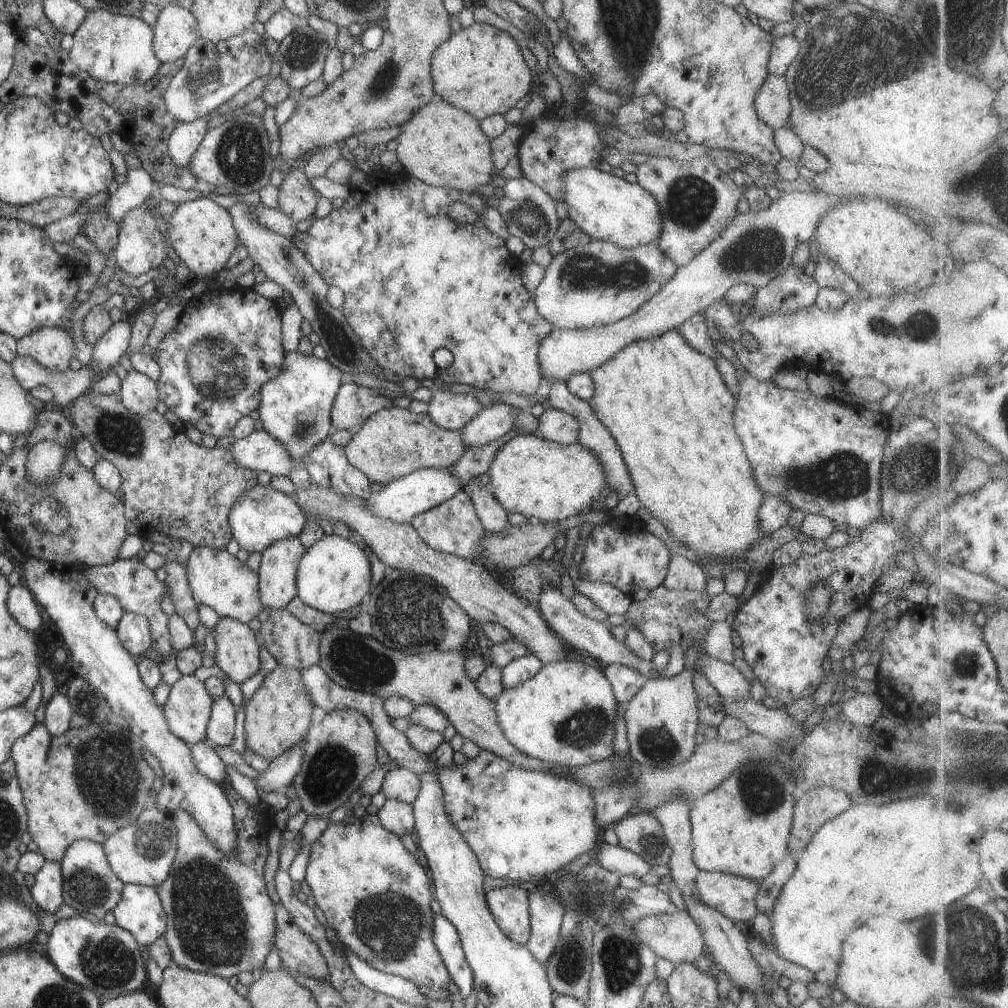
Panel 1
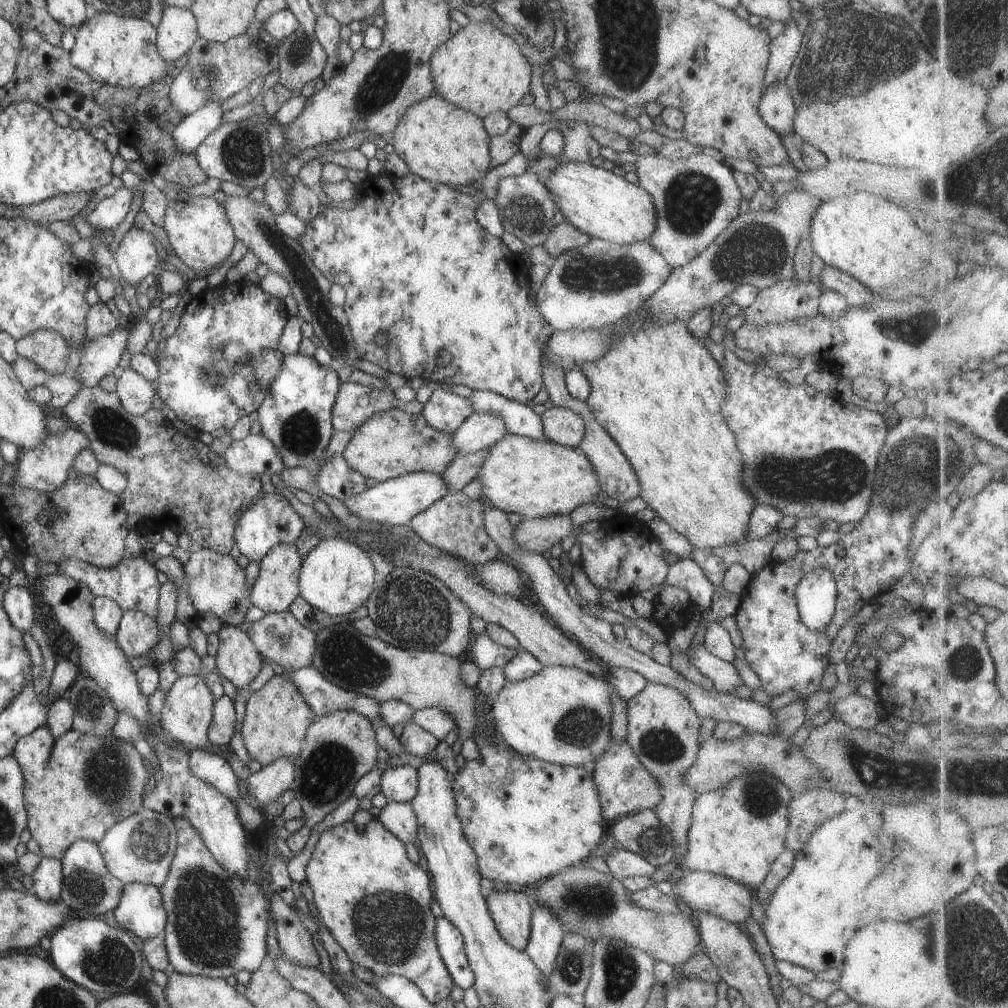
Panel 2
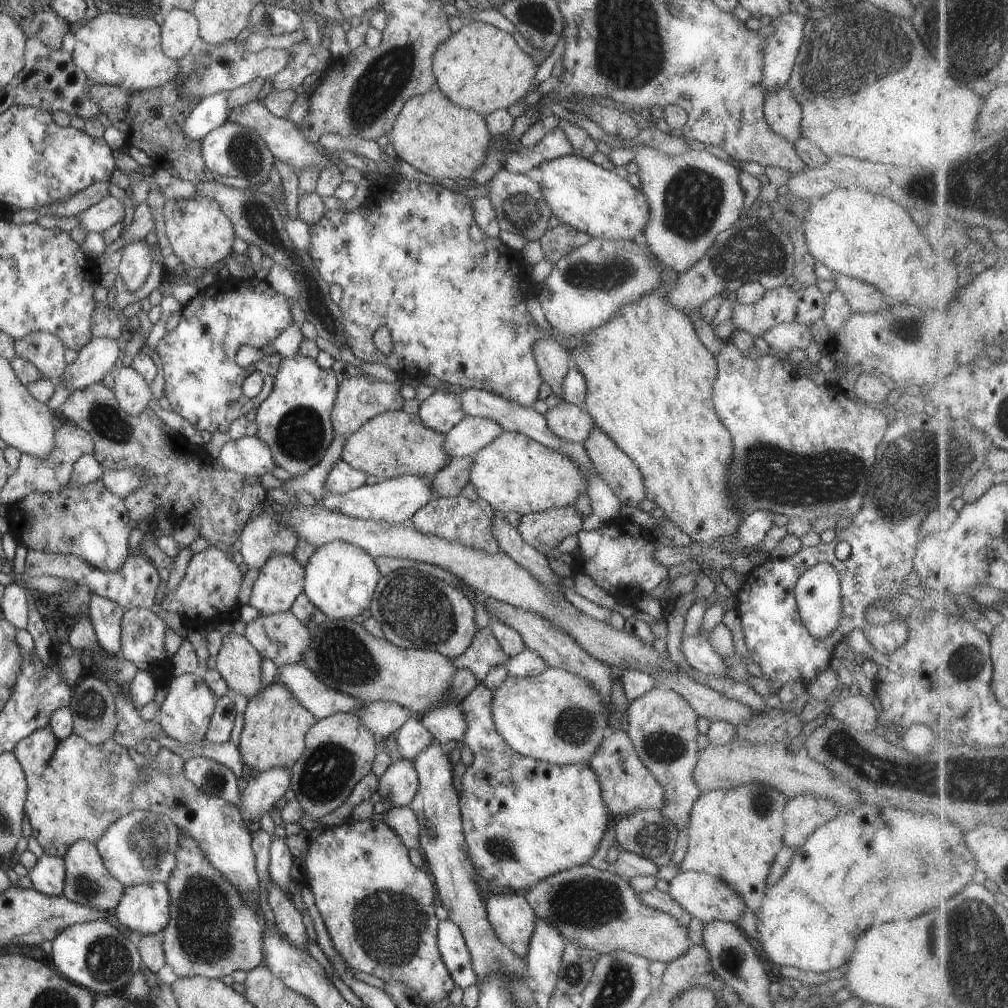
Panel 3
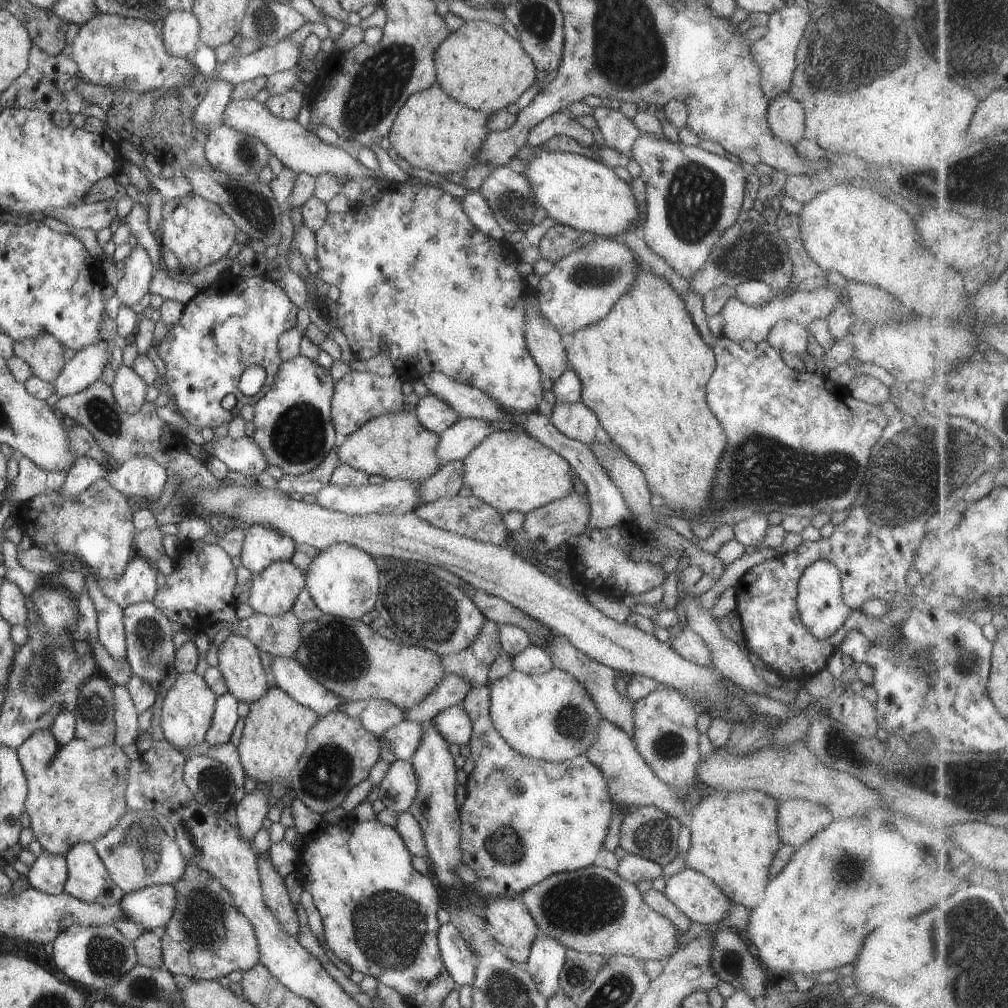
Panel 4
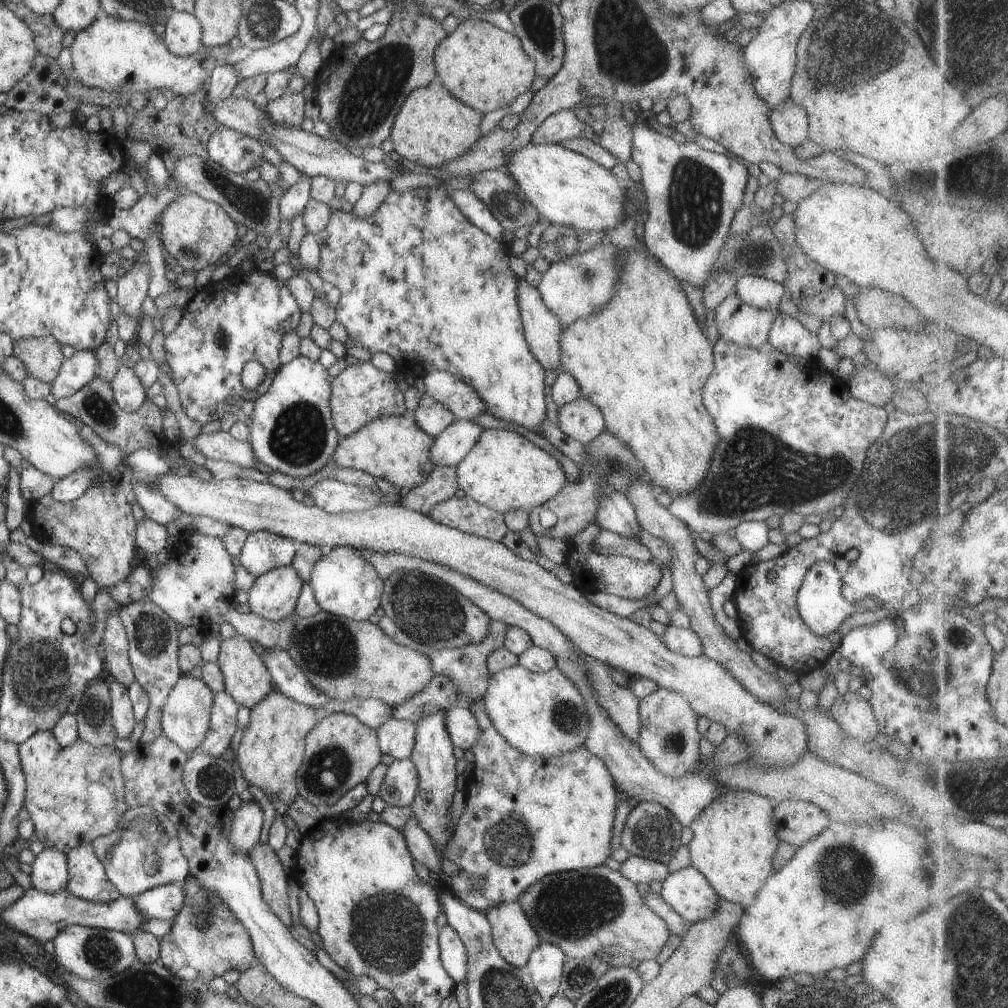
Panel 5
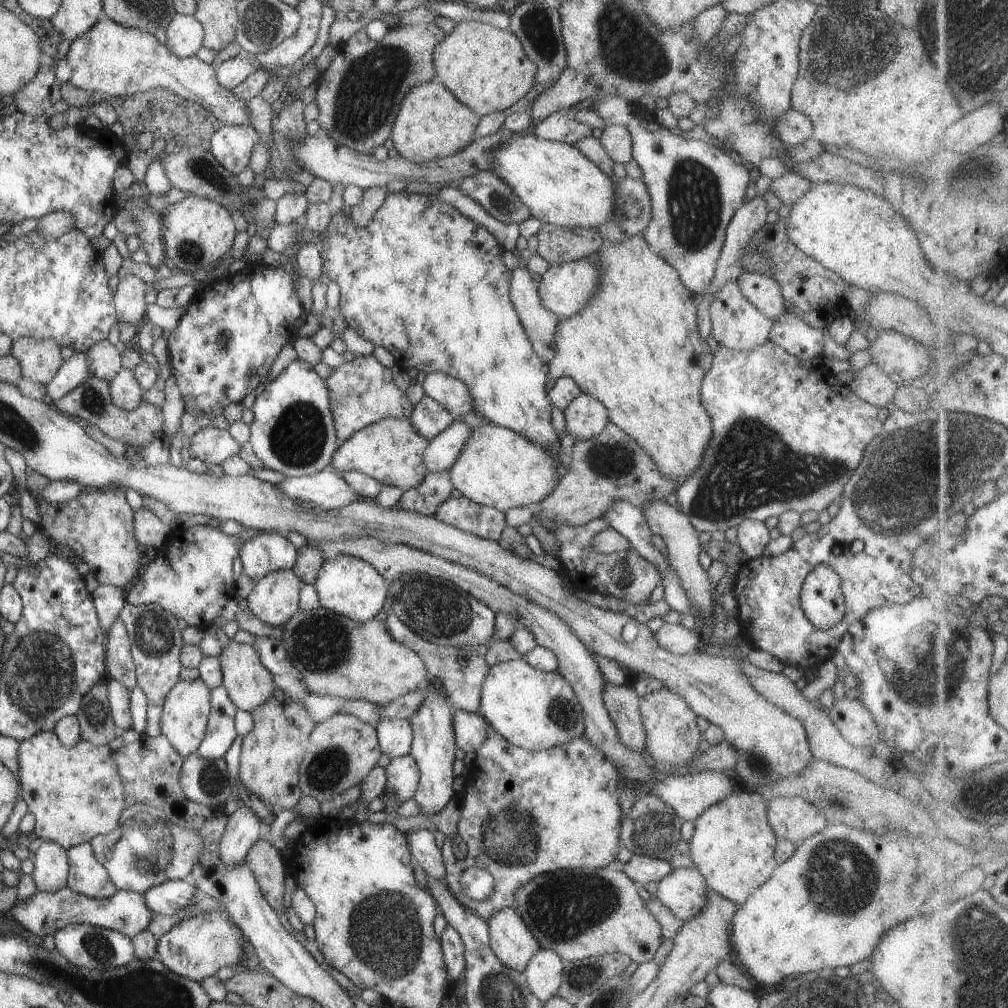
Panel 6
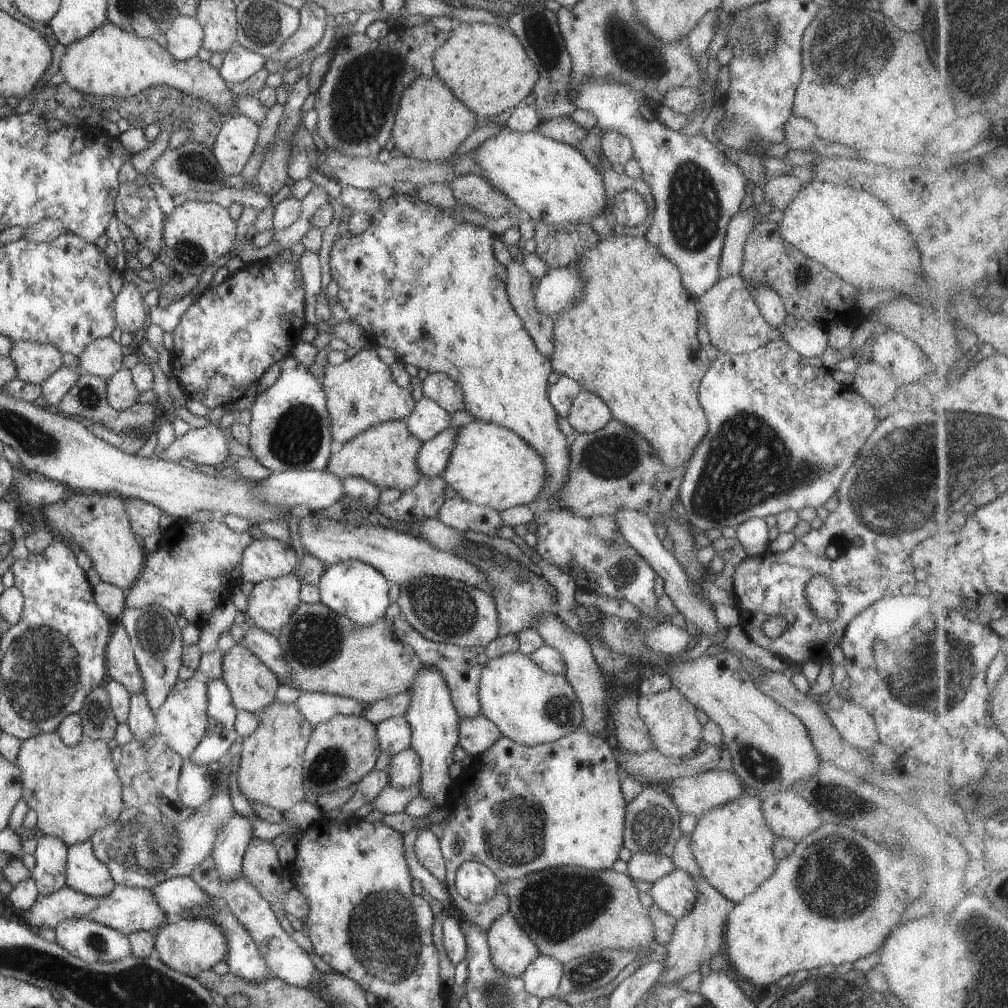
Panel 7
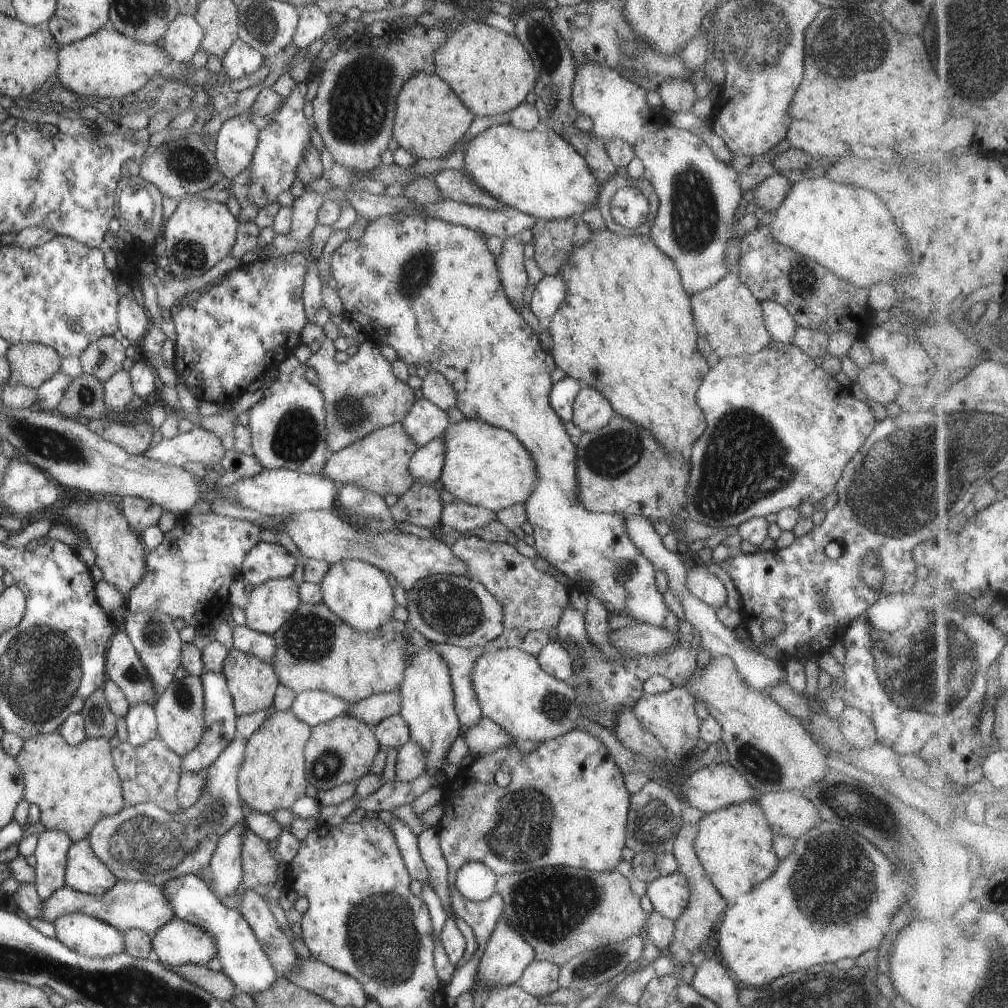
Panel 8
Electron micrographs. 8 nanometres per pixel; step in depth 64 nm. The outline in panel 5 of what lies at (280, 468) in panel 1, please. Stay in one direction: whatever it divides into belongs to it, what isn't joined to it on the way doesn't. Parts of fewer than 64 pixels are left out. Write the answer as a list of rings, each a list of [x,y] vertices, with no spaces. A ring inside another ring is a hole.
[[[213,432],[213,434],[199,433],[194,440],[197,452],[211,460],[223,460],[235,463],[244,468],[255,468],[257,462],[255,454],[248,440],[235,440],[227,432]]]

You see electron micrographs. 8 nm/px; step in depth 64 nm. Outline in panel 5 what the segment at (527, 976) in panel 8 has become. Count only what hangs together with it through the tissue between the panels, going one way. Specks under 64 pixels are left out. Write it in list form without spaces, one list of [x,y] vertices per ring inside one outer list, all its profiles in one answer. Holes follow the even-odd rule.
[[[539,942],[529,954],[525,971],[539,998],[546,1003],[553,995],[559,994],[562,966],[566,960],[561,948],[549,942]]]

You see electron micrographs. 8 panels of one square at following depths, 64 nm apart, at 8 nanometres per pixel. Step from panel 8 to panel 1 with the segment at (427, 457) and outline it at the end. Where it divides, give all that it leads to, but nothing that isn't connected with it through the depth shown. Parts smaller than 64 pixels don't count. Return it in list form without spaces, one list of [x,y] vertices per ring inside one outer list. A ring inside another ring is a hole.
[[[495,403],[479,410],[463,428],[460,428],[461,442],[467,447],[487,444],[513,426],[513,406]]]

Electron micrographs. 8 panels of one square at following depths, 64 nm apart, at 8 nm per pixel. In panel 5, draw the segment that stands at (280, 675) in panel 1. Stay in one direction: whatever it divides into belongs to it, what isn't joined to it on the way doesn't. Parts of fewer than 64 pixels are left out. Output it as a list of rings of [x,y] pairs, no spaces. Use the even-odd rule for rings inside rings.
[[[271,690],[257,704],[253,704],[249,724],[236,750],[239,770],[248,786],[257,786],[265,796],[273,796],[289,805],[297,796],[295,772],[303,760],[305,737],[321,718],[313,707],[295,702],[279,691]]]

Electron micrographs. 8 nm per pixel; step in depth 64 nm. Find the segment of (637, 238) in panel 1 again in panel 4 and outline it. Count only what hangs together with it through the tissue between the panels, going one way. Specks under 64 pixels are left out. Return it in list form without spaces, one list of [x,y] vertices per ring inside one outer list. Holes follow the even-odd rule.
[[[539,152],[531,154],[518,171],[533,190],[535,202],[558,224],[610,238],[637,226],[639,210],[629,183],[599,161],[573,153]]]

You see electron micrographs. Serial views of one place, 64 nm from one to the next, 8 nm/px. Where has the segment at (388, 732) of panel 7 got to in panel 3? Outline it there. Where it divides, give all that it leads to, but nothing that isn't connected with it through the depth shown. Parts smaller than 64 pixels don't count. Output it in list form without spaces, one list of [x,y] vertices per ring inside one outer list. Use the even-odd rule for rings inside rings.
[[[416,719],[407,720],[395,732],[398,753],[408,761],[414,759],[423,748],[427,748],[431,740],[431,734]]]

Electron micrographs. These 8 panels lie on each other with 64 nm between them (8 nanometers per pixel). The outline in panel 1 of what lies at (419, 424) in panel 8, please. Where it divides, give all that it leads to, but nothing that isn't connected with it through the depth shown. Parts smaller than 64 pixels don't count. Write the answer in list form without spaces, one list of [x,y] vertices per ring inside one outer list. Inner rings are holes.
[[[433,388],[426,414],[429,420],[439,428],[460,430],[482,408],[483,406],[468,390],[457,389],[443,392]]]

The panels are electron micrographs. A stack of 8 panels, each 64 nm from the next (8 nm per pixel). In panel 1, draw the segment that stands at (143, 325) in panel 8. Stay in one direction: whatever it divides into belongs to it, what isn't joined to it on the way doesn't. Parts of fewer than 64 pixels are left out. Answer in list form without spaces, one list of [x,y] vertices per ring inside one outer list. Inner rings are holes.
[[[135,207],[127,211],[119,220],[118,234],[115,244],[115,266],[129,276],[139,276],[151,268],[161,268],[162,260],[167,256],[165,242],[167,239],[161,236],[155,220],[142,207]]]

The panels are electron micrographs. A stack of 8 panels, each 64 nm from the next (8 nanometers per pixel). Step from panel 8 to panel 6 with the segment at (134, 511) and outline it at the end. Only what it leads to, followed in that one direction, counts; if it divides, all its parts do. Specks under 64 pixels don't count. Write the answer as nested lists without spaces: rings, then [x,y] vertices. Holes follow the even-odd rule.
[[[143,507],[133,512],[133,526],[135,540],[142,550],[152,547],[156,552],[161,551],[165,538],[171,532],[151,510],[145,510]]]

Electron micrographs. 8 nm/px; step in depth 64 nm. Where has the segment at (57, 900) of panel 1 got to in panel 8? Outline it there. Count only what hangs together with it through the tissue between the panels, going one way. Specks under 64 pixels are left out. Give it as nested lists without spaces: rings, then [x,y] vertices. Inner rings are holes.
[[[44,830],[37,838],[35,857],[35,888],[41,900],[64,886],[66,854],[71,840],[57,830]]]

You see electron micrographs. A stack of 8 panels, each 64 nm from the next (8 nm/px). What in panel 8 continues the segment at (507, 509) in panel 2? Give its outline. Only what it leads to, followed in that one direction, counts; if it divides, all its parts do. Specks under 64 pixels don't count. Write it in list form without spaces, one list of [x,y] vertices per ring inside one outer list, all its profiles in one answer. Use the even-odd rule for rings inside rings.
[[[473,419],[449,423],[443,430],[445,460],[438,480],[454,500],[485,508],[493,513],[524,502],[535,490],[535,464],[515,435],[507,430]]]

